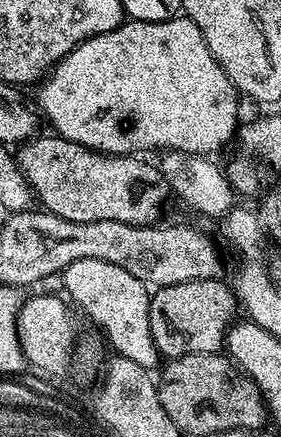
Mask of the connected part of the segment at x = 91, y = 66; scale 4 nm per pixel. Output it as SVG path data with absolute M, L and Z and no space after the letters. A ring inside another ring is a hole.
M185 17L165 19L162 23L123 21L108 33L85 39L50 68L40 86L36 107L41 118L54 126L53 134L104 155L132 155L161 149L210 157L215 154L213 151L235 138L240 126L238 90L224 69L220 69L216 57L212 57L204 33Z

